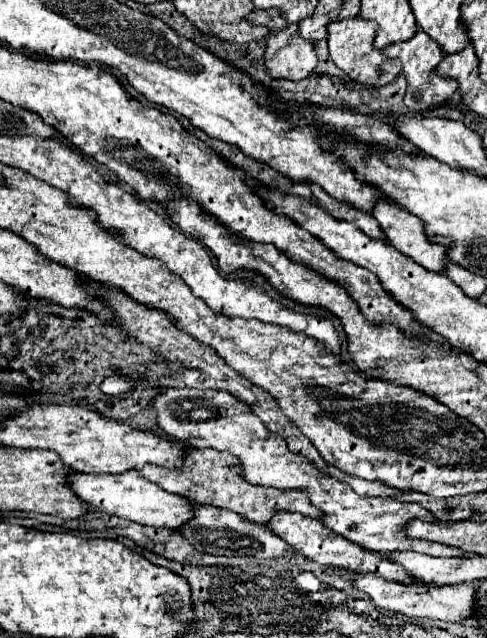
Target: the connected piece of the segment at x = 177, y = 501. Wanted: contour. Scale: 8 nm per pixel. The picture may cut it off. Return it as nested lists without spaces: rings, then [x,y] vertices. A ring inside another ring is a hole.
[[[135,470],[121,472],[121,474],[105,474],[105,472],[103,474],[83,474],[83,472],[71,472],[71,476],[67,476],[67,486],[85,504],[91,504],[93,510],[115,514],[119,518],[133,520],[137,524],[177,530],[181,524],[185,524],[191,518],[191,506],[193,504],[187,498],[161,490],[157,484],[145,480]]]

